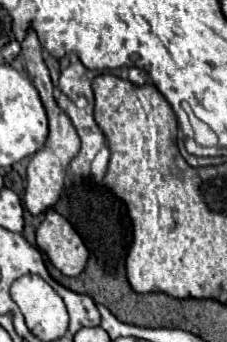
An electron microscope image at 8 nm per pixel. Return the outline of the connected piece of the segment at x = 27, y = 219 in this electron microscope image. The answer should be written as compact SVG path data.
M24 212L24 238L26 240L34 240L34 232L36 232L36 226L40 224L40 216L32 216L28 212Z

